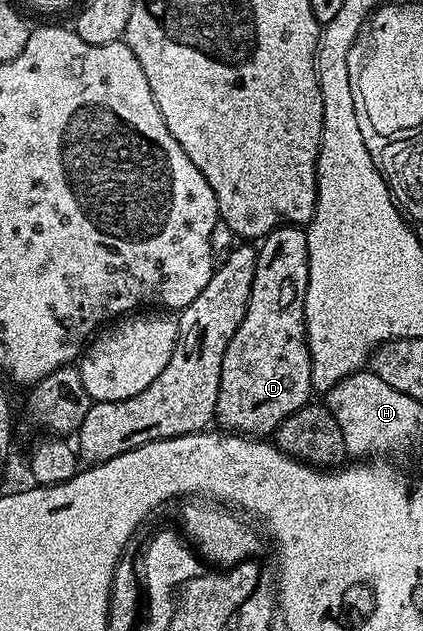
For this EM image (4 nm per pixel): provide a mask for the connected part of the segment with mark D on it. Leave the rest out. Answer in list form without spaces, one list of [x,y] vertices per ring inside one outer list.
[[[279,226],[273,232],[269,232],[258,243],[255,251],[255,271],[253,272],[253,284],[251,285],[251,295],[249,304],[245,308],[245,316],[233,332],[233,340],[229,340],[229,348],[225,348],[225,356],[221,356],[221,384],[219,385],[219,395],[217,396],[217,408],[215,409],[215,422],[224,431],[234,432],[244,436],[271,436],[276,428],[293,412],[297,412],[301,407],[308,405],[312,401],[313,387],[311,385],[311,357],[307,347],[307,329],[305,328],[305,292],[309,284],[309,244],[307,243],[307,231],[303,226]]]

